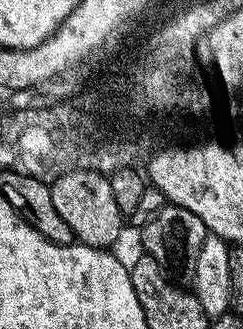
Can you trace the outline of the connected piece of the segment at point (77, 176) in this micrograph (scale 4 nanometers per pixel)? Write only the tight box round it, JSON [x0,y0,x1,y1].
[50,171,125,249]

